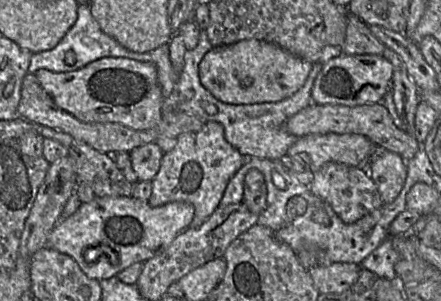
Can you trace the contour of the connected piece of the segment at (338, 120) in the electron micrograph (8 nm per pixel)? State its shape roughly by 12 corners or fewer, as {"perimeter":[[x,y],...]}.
{"perimeter":[[311,103],[285,127],[310,134],[360,134],[407,162],[421,148],[381,103]]}

